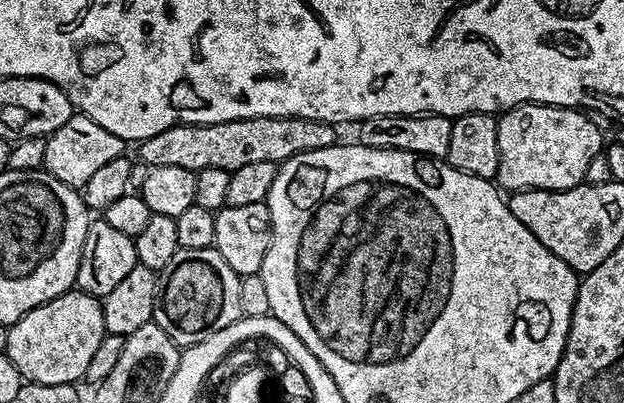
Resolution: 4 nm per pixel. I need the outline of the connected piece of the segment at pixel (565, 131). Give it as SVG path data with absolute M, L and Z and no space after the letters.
M523 103L505 110L498 117L497 184L506 191L579 188L585 182L588 163L604 149L597 123L585 116L589 117L560 105Z

